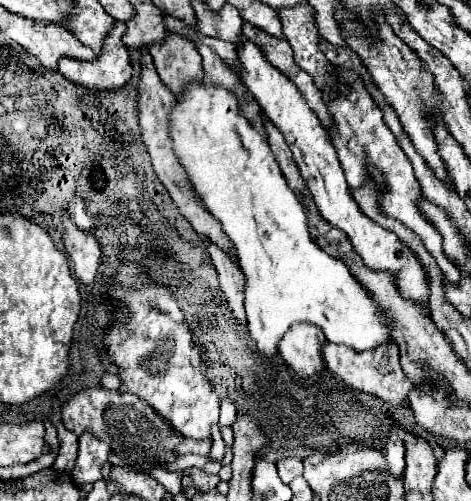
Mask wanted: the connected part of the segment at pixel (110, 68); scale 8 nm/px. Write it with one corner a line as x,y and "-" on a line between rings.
116,20
110,34
104,38
100,56
92,62
62,56
58,60
58,72
76,84
94,90
116,90
118,86
124,86
132,74
128,52
122,44
124,32
126,24

